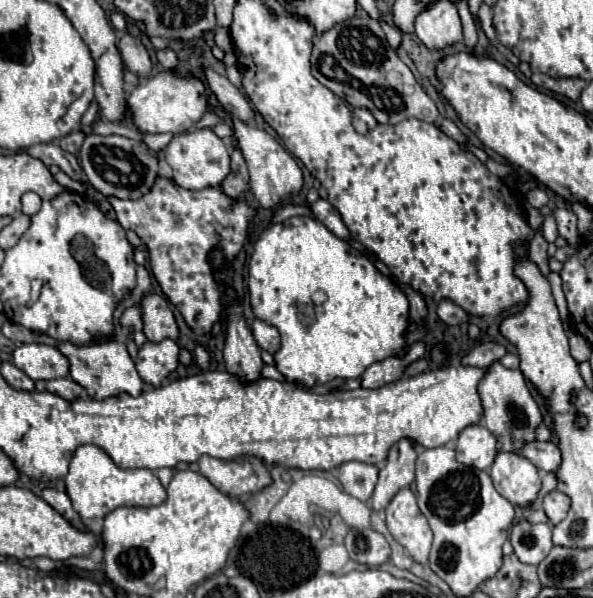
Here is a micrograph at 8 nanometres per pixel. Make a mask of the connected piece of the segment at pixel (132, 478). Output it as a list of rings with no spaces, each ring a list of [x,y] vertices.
[[[80,446],[72,460],[70,472],[64,478],[66,492],[72,500],[74,510],[84,518],[104,518],[108,512],[120,506],[158,506],[166,500],[166,490],[158,476],[148,468],[118,468],[112,458],[98,446]]]

